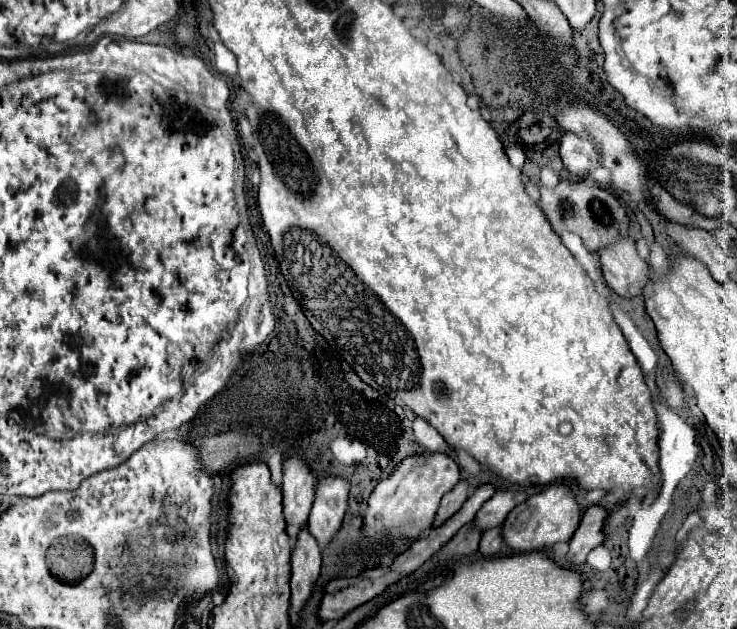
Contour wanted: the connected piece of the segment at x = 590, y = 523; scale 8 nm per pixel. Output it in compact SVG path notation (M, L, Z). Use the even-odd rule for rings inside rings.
M593 505L585 511L579 529L575 531L575 535L569 541L567 559L571 563L585 563L587 553L591 549L603 545L603 541L605 541L603 525L605 525L607 517L609 517L609 511L605 507L599 507L599 505Z

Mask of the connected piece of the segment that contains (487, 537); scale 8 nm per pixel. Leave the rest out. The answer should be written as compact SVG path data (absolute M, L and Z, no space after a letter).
M501 525L499 527L493 527L489 531L483 533L481 537L481 543L479 543L479 551L483 557L491 557L491 555L497 555L503 547L503 533L501 533Z

